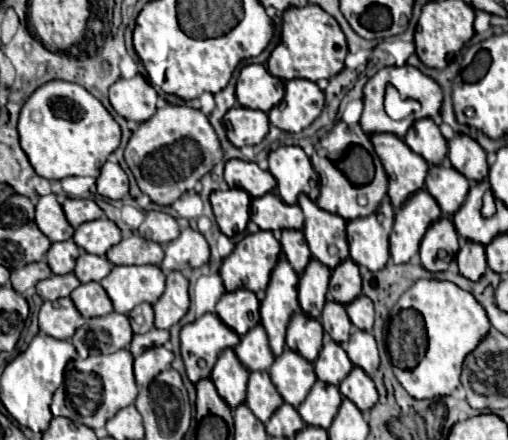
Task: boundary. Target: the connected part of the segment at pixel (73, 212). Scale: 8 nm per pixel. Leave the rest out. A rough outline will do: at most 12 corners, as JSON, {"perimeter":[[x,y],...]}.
{"perimeter":[[66,198],[68,222],[78,228],[104,216],[94,200]]}

